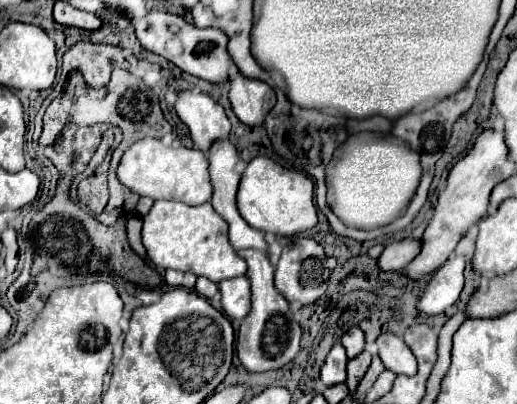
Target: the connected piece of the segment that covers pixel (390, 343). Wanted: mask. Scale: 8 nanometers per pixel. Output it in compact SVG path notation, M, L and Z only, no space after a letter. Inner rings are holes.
M385 332L377 338L377 346L379 346L379 358L387 370L405 376L417 374L417 360L411 348L403 342L403 338Z

